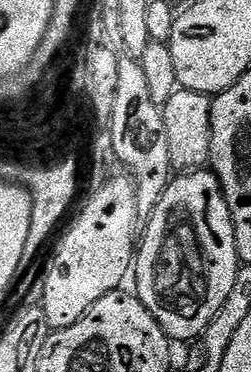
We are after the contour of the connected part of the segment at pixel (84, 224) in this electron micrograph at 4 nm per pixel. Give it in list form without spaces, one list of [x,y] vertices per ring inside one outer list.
[[[112,176],[93,193],[79,218],[56,243],[55,254],[48,259],[47,270],[41,274],[44,283],[41,308],[52,330],[73,327],[97,299],[105,299],[105,295],[116,292],[132,272],[141,218],[135,185],[130,176],[122,176]]]

